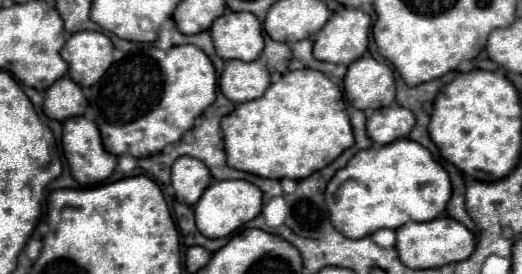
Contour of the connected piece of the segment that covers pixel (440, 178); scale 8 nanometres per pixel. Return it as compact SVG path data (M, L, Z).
M397 139L389 145L359 151L335 173L325 189L331 223L349 239L361 239L385 227L399 229L409 221L433 221L445 211L449 199L451 181L447 171L423 145L411 139Z

